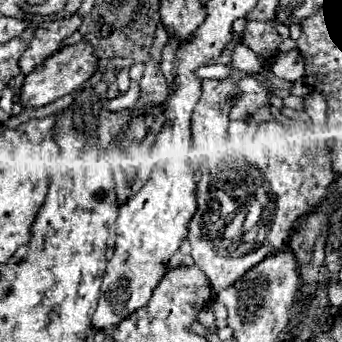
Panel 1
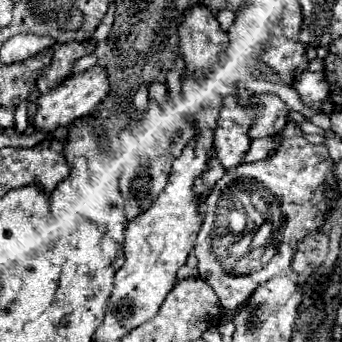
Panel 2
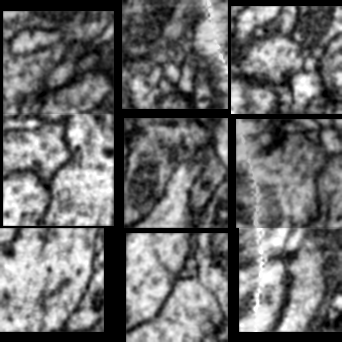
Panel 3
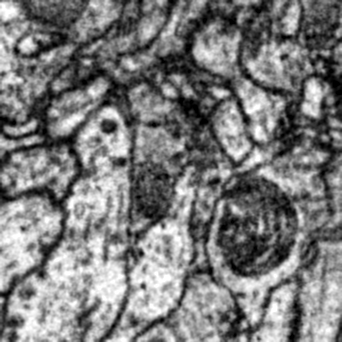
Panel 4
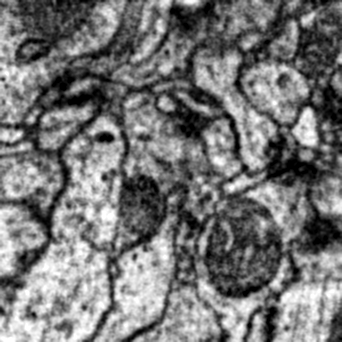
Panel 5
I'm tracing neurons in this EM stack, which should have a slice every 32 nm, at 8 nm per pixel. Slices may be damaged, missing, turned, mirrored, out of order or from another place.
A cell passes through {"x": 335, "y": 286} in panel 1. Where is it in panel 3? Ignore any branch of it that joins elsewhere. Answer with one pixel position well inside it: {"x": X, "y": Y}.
{"x": 341, "y": 302}

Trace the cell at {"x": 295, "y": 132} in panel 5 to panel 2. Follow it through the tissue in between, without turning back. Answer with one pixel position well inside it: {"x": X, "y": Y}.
{"x": 312, "y": 86}

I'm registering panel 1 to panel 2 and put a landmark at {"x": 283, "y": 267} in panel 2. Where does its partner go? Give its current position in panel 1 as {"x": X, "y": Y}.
{"x": 276, "y": 249}

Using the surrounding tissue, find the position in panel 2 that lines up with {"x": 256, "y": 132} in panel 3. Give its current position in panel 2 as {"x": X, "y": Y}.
{"x": 259, "y": 139}

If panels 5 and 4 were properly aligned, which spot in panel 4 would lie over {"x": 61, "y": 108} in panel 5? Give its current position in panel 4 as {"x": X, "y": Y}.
{"x": 66, "y": 99}

